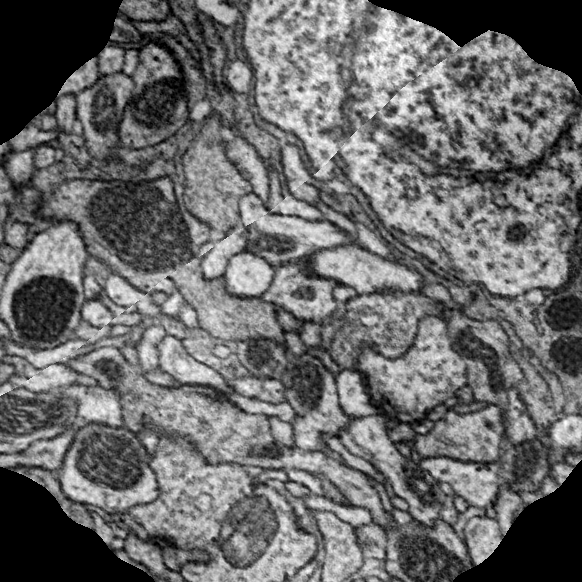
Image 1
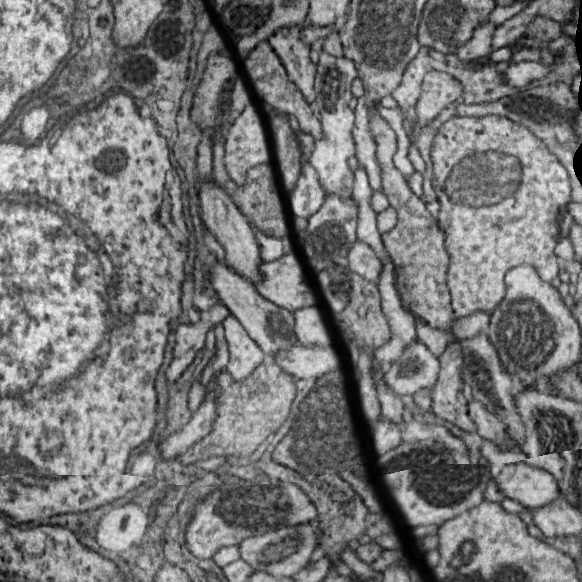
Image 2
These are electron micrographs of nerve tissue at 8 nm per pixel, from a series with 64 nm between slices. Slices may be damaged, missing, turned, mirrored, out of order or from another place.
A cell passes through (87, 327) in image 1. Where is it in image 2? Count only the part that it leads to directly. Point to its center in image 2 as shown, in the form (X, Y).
(392, 408)

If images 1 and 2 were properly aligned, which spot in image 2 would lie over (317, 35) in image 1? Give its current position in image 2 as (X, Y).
(63, 430)

